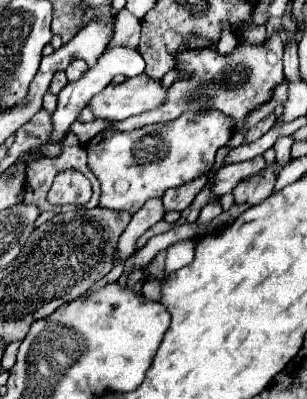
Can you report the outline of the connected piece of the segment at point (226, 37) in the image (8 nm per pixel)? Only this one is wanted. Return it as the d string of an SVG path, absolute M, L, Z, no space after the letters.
M226 24L226 26L222 28L220 42L216 44L216 50L218 50L220 54L230 54L230 52L234 50L234 46L236 46L236 36L232 36L232 28Z

